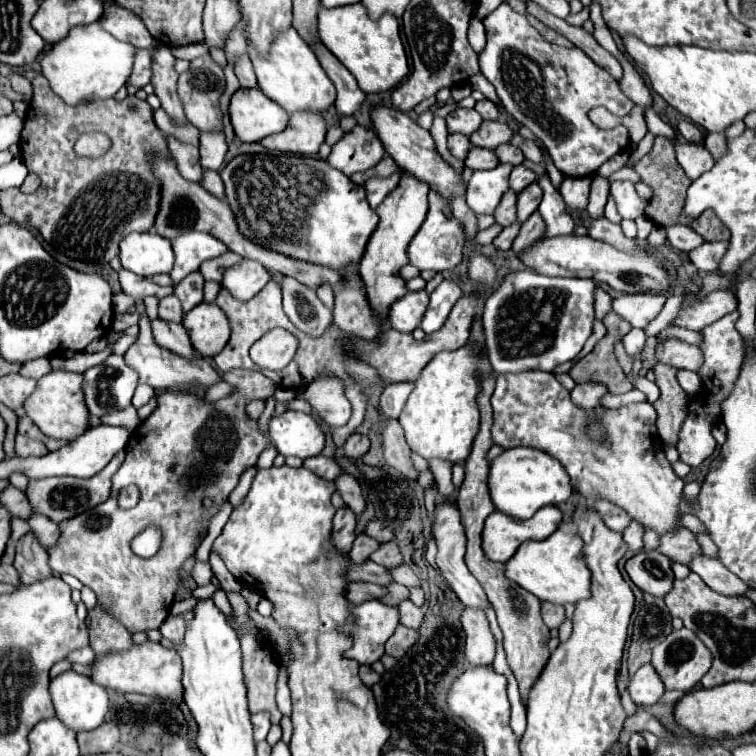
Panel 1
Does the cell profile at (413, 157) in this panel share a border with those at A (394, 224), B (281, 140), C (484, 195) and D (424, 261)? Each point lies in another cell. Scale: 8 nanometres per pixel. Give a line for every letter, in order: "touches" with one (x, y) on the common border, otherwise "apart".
A: touches (418, 179)
B: apart
C: touches (467, 202)
D: touches (451, 212)

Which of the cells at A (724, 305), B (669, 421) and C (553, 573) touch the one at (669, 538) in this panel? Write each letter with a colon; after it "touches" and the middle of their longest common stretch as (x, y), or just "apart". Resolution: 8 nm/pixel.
A: apart
B: apart
C: apart

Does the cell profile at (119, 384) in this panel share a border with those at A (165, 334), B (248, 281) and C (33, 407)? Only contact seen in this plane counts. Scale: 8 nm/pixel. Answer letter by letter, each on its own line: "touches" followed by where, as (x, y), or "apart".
A: apart
B: apart
C: touches (83, 395)

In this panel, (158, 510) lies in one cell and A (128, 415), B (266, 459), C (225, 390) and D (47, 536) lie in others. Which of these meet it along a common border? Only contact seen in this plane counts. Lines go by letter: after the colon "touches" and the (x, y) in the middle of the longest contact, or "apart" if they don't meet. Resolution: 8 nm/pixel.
A: touches (137, 426)
B: touches (260, 455)
C: touches (224, 397)
D: touches (57, 538)

